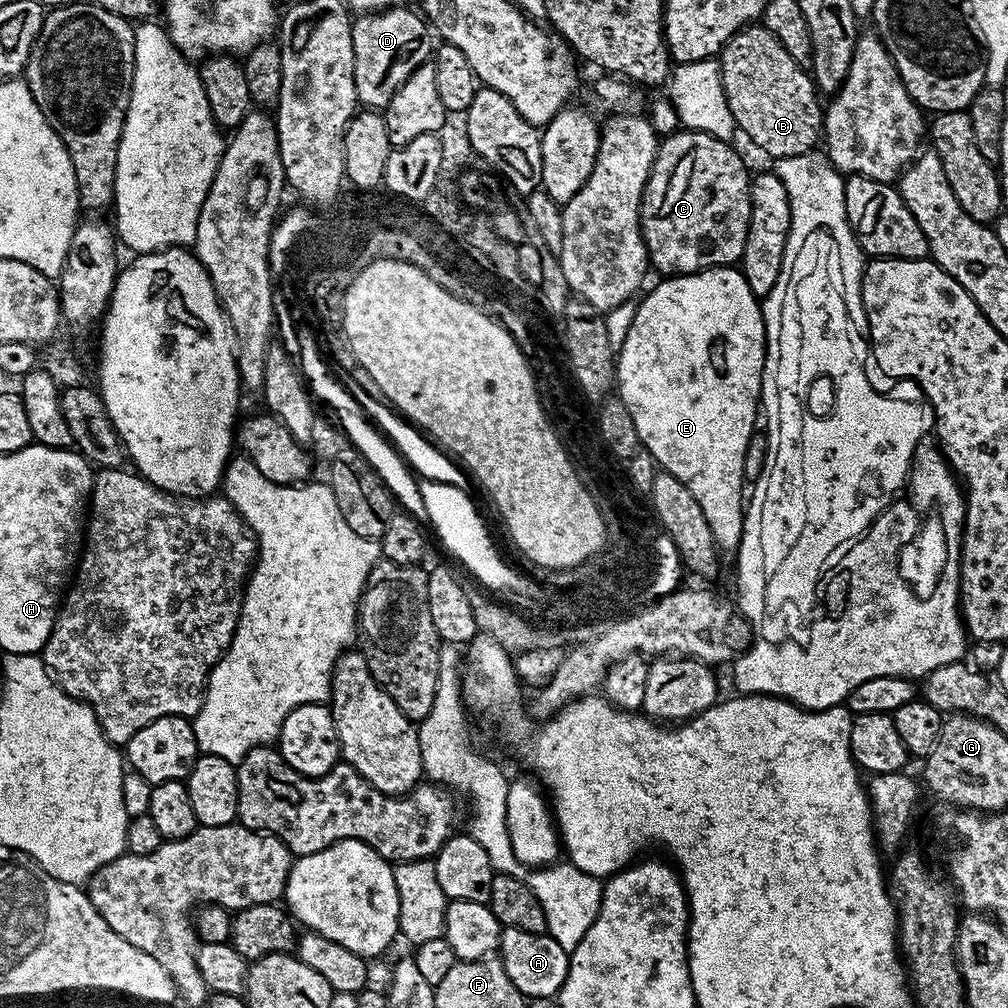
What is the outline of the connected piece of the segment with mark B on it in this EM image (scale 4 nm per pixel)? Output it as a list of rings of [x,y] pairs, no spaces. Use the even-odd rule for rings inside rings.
[[[763,26],[741,28],[724,45],[718,56],[722,90],[730,106],[737,129],[745,132],[766,155],[771,158],[797,156],[813,151],[821,143],[824,127],[822,100],[818,95],[816,81],[806,71],[805,65],[794,62],[790,53],[782,47],[782,42],[770,34]]]

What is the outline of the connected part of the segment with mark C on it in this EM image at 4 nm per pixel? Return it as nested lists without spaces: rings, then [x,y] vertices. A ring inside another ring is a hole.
[[[679,130],[673,136],[668,136],[659,141],[656,150],[656,161],[652,167],[652,173],[648,179],[648,185],[644,187],[644,200],[640,204],[640,233],[644,239],[644,245],[648,251],[648,263],[653,269],[656,268],[665,277],[682,276],[689,272],[702,272],[705,268],[722,268],[732,266],[740,259],[746,246],[746,234],[750,226],[750,171],[744,165],[744,160],[731,148],[728,140],[720,140],[717,136],[711,136],[705,132],[693,132],[691,130]]]

